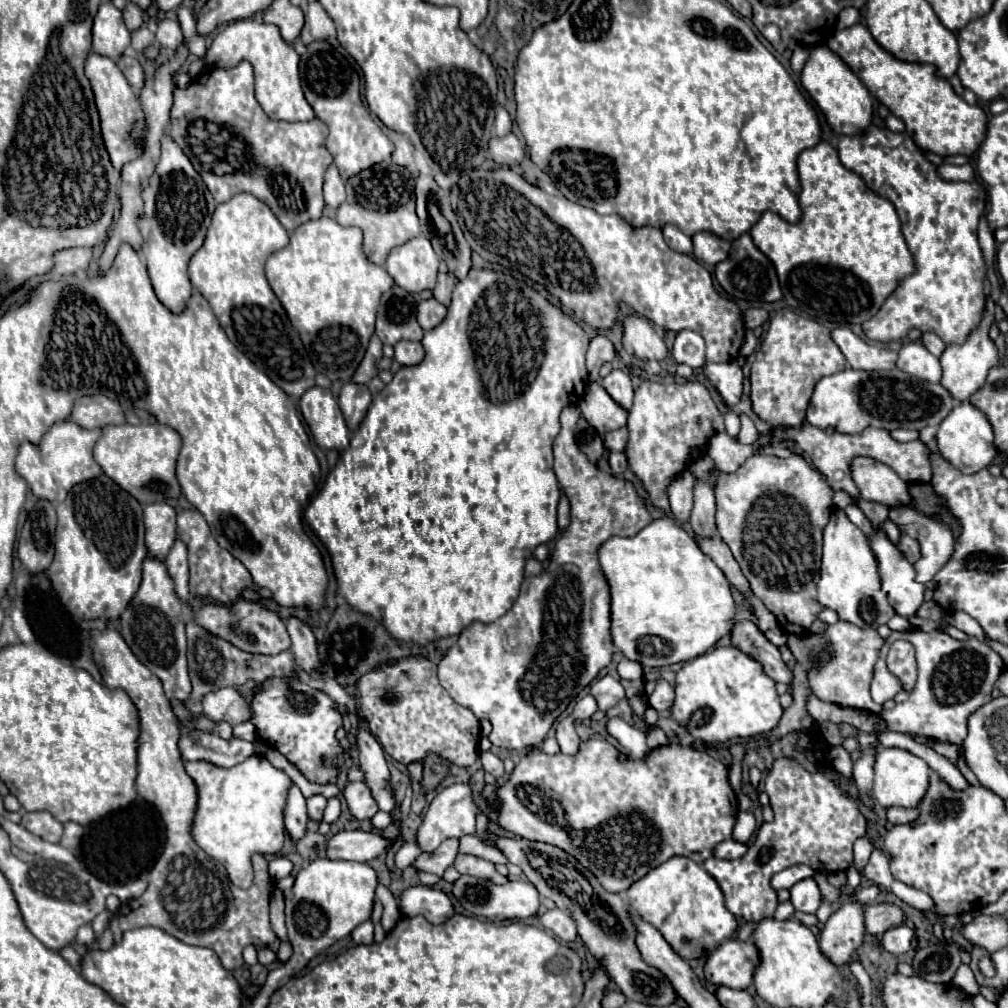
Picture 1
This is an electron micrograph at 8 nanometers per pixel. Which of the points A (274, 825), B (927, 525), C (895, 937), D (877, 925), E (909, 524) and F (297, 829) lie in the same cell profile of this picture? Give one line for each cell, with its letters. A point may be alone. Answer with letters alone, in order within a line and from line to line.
A
B E
C
D
F

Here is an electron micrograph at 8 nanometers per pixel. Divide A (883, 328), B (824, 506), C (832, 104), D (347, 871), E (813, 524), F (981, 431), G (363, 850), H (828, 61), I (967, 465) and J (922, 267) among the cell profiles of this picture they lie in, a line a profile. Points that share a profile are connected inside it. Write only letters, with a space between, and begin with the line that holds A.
A J
B E
C H
D
F I
G

